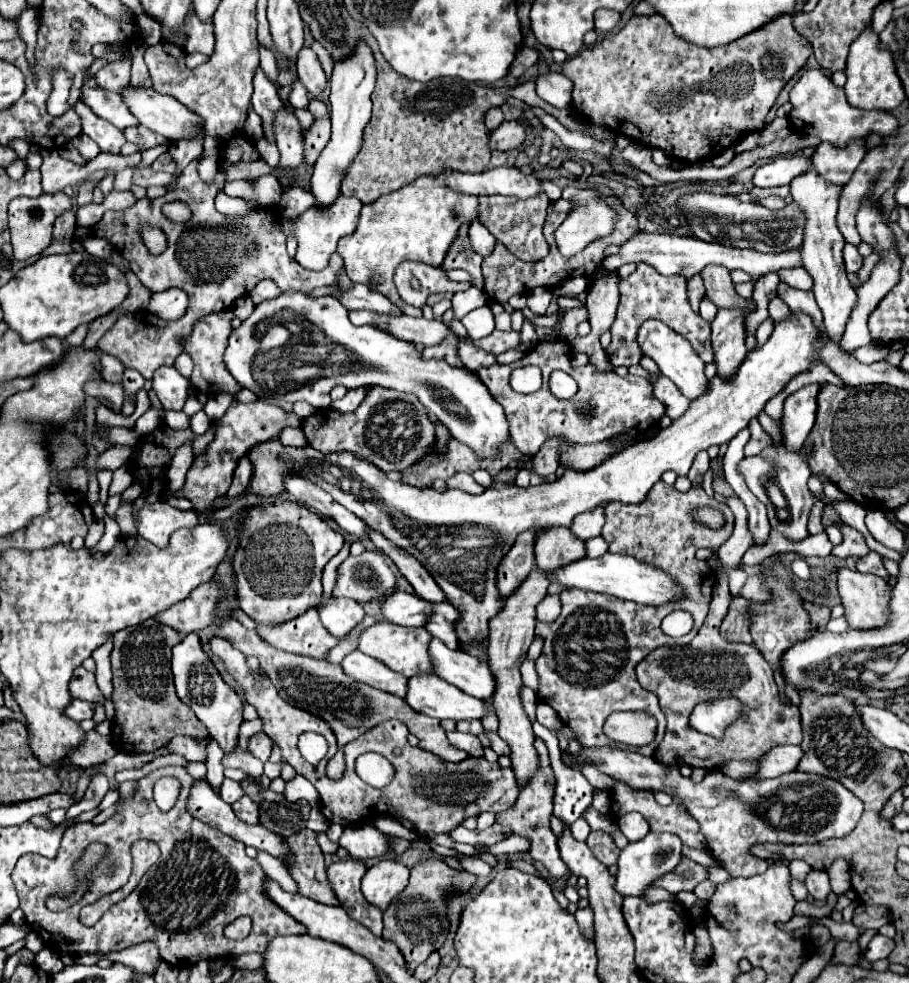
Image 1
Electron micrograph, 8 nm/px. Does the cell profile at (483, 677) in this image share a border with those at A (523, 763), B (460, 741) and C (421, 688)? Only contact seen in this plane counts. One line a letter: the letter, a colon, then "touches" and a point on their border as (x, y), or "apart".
A: touches (494, 676)
B: apart
C: touches (458, 688)

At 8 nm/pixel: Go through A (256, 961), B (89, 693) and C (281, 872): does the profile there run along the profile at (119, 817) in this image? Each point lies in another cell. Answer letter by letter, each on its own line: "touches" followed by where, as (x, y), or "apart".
A: touches (253, 952)
B: apart
C: touches (262, 868)

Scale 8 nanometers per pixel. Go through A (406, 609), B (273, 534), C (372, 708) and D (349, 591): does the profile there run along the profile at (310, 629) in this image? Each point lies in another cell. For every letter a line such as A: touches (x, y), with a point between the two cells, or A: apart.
A: apart
B: touches (286, 621)
C: touches (286, 651)
D: apart

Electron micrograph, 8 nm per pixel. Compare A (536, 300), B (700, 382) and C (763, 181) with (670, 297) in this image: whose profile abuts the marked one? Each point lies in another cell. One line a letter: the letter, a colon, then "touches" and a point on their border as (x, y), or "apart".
A: apart
B: touches (674, 331)
C: apart

